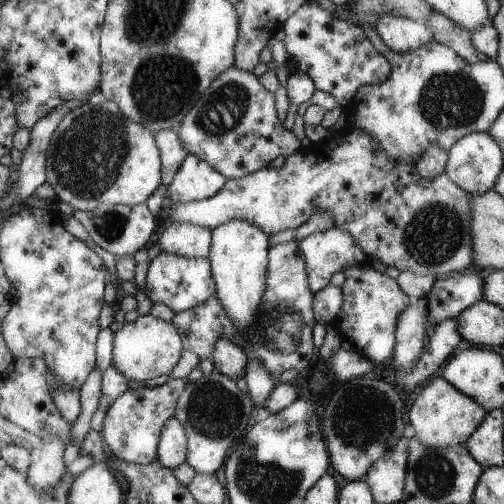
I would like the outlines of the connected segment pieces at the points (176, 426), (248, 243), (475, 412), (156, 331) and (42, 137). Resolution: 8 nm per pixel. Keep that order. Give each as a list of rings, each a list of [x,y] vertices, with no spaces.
[[[174,416],[164,423],[157,446],[157,459],[170,471],[186,463],[187,434],[183,424]]]
[[[244,219],[224,221],[213,228],[212,232],[208,258],[217,290],[215,296],[223,304],[228,318],[236,325],[239,336],[245,338],[244,350],[247,352],[247,340],[256,327],[256,319],[253,316],[266,288],[268,251],[271,247],[269,236],[261,228]]]
[[[444,378],[432,379],[430,384],[424,386],[418,400],[410,408],[410,424],[414,427],[415,437],[426,447],[451,447],[465,444],[478,428],[478,425],[487,415],[484,406],[465,395],[445,381]]]
[[[150,313],[124,323],[113,336],[113,365],[124,373],[128,380],[144,382],[169,372],[180,360],[183,351],[180,333],[170,321],[157,320]]]
[[[76,99],[67,100],[43,116],[31,128],[31,141],[24,151],[16,184],[13,184],[13,191],[16,191],[22,204],[42,183],[47,182],[46,151],[57,124],[60,124],[66,113],[82,104],[82,101]]]

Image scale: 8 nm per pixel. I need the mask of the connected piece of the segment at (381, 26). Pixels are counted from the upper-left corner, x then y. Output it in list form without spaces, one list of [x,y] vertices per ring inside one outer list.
[[[382,15],[376,29],[387,47],[397,53],[420,48],[433,38],[431,28],[424,22],[394,15]]]

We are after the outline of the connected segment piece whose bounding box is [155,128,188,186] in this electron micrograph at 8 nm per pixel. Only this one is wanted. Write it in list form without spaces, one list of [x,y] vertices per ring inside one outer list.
[[[177,128],[161,130],[155,134],[155,139],[161,154],[161,184],[168,186],[188,153],[183,147]]]

